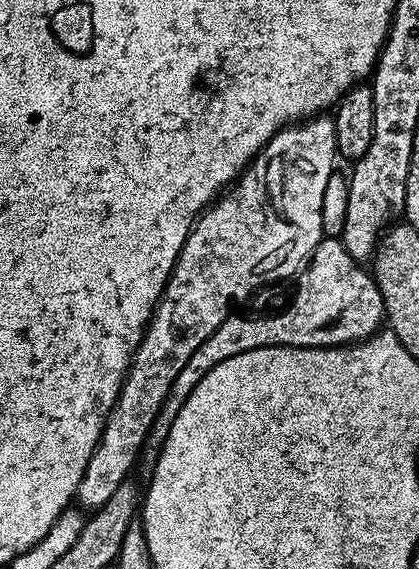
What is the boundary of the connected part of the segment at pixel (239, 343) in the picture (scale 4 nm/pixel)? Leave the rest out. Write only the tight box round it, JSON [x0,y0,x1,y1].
[139,238,385,482]

